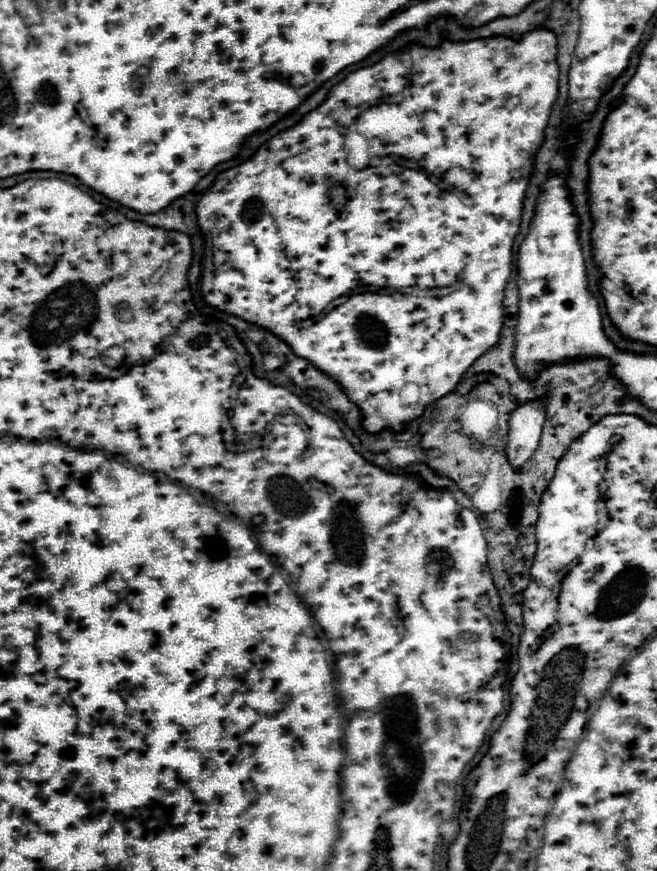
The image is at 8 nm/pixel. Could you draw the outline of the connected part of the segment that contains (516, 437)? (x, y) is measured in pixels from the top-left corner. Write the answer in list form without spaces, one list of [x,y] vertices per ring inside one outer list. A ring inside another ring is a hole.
[[[531,400],[517,406],[509,416],[509,440],[507,440],[507,456],[511,466],[517,470],[533,456],[537,450],[541,428],[545,422],[545,400]]]

